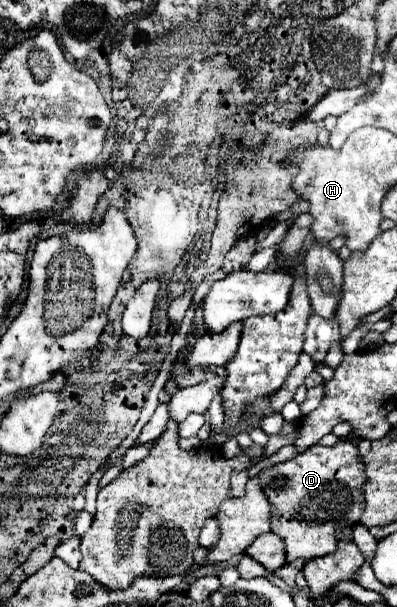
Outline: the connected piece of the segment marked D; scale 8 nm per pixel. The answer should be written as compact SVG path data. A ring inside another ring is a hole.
M336 442L334 446L312 446L308 452L260 472L260 482L264 482L264 492L272 504L272 532L286 540L288 562L336 552L336 532L356 526L364 512L364 468L354 444Z

